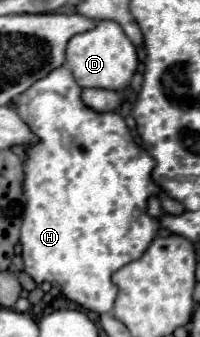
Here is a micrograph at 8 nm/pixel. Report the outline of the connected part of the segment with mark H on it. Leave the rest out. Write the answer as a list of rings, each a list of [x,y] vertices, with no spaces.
[[[60,67],[60,69],[54,69],[48,77],[40,79],[36,85],[32,85],[32,89],[24,91],[20,97],[16,97],[16,109],[20,113],[20,117],[26,121],[26,125],[40,137],[38,145],[34,147],[26,147],[28,151],[28,157],[24,161],[24,173],[26,173],[26,179],[24,179],[24,195],[26,195],[26,213],[24,213],[24,223],[22,223],[22,231],[20,231],[20,243],[22,243],[22,259],[24,259],[24,265],[26,265],[26,273],[40,285],[42,281],[50,281],[50,283],[56,283],[62,287],[62,293],[66,299],[82,305],[84,309],[88,311],[94,311],[94,313],[110,313],[112,311],[112,305],[114,305],[114,299],[118,295],[118,287],[112,283],[112,273],[118,271],[120,267],[124,267],[126,263],[138,259],[144,249],[152,243],[152,239],[156,237],[158,229],[160,229],[160,223],[152,217],[148,217],[146,213],[146,207],[148,207],[148,199],[150,195],[160,195],[162,199],[162,209],[166,213],[172,213],[172,215],[180,215],[184,211],[184,207],[176,201],[172,201],[170,197],[166,197],[160,187],[152,181],[152,167],[154,167],[154,159],[142,149],[138,147],[134,141],[132,141],[132,135],[130,135],[130,129],[126,127],[122,115],[118,113],[96,113],[92,109],[88,109],[82,101],[80,101],[80,93],[82,93],[82,87],[74,81],[72,73],[66,69],[66,67]]]

